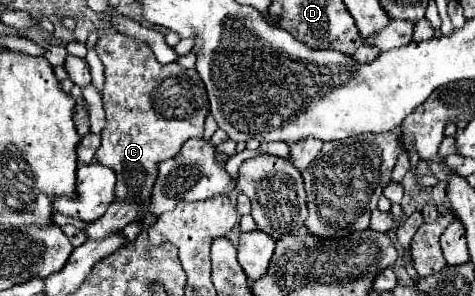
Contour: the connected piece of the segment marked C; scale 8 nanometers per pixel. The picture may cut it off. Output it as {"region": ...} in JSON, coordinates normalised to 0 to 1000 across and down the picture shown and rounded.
{"region":[[[236,111],[215,118],[202,145],[202,179],[219,213],[219,301],[215,301],[215,348],[223,375],[223,429],[215,436],[215,490],[202,510],[202,544],[227,557],[244,578],[244,672],[274,672],[274,679],[312,679],[320,625],[333,591],[333,557],[383,503],[383,490],[404,463],[425,463],[429,449],[429,402],[438,389],[438,321],[429,280],[413,233],[387,233],[375,213],[337,220],[307,159],[307,145],[291,145],[286,132],[269,132],[269,118]]]}

